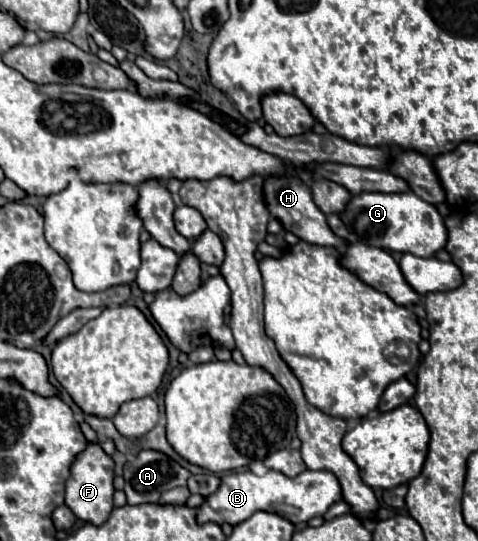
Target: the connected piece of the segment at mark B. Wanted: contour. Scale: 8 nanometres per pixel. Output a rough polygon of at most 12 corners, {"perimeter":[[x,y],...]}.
{"perimeter":[[329,471],[227,473],[197,523],[269,511],[293,525],[341,501]]}

